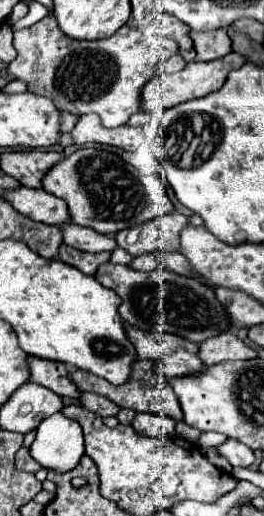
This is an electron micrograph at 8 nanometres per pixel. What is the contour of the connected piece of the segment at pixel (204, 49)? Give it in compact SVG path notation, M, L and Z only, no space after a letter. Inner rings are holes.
M216 29L216 31L192 31L190 33L196 49L196 61L214 61L232 51L230 47L230 37L226 29Z

